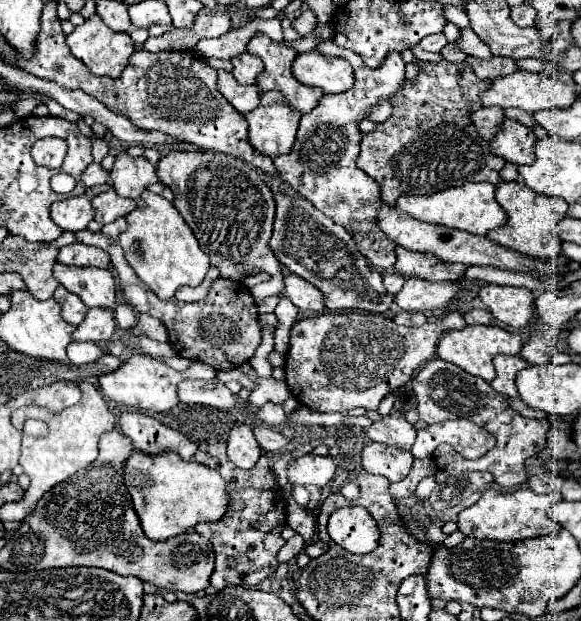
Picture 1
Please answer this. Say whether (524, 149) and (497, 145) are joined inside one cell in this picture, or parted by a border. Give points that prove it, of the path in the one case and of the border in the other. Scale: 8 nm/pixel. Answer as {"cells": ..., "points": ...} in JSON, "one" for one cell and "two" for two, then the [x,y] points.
{"cells":"one","points":[[524,156]]}

